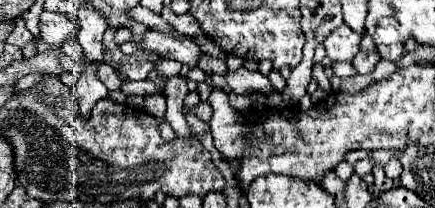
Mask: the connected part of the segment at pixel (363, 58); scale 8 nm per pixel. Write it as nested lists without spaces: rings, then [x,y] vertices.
[[[359,52],[355,56],[355,60],[353,60],[353,68],[357,70],[357,74],[369,74],[379,60],[381,60],[381,56],[377,52],[369,52],[369,54],[367,52]]]

